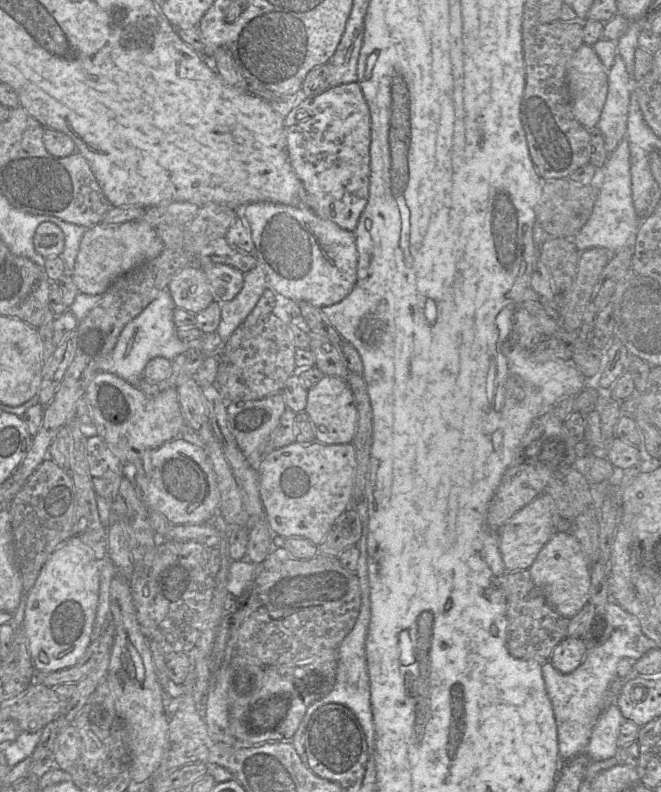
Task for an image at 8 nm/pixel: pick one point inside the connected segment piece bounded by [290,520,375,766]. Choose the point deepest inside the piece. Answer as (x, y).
(352, 688)

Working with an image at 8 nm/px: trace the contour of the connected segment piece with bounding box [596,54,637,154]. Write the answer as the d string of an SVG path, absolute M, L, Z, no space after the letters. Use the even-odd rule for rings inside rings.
M617 54L608 71L608 94L596 126L609 154L626 138L629 104L636 87L637 82L627 71L622 57Z

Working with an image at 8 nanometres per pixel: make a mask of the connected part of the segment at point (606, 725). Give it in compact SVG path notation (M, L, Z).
M616 704L609 705L602 712L585 748L585 754L590 760L602 761L618 753L617 739L620 727L625 720Z

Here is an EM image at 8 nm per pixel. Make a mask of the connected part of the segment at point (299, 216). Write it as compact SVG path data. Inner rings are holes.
M273 202L249 203L242 208L242 217L251 231L255 256L267 275L268 286L280 299L308 302L315 307L339 303L352 291L357 280L358 252L355 234L321 218L303 205Z

